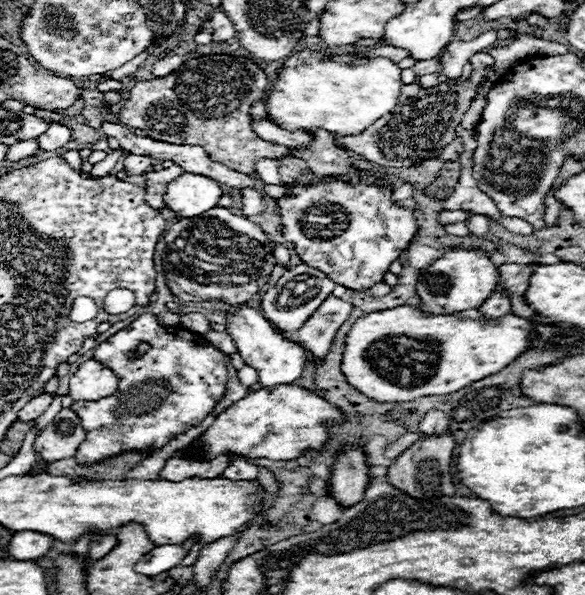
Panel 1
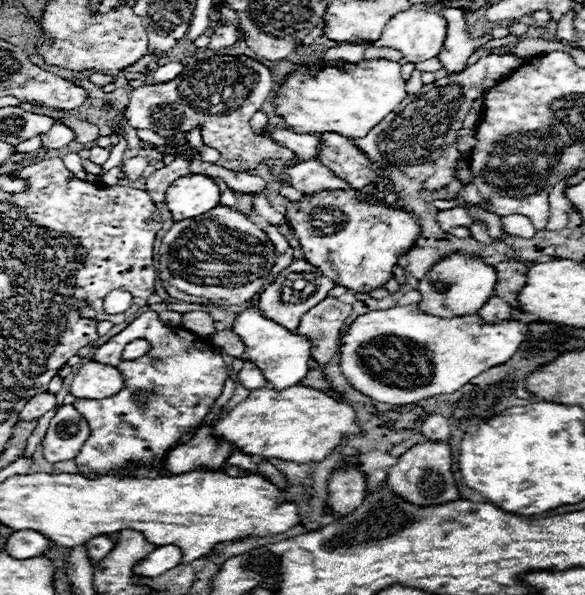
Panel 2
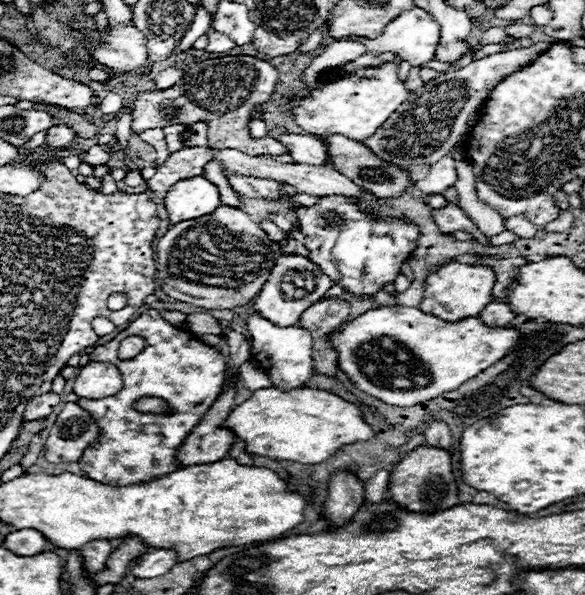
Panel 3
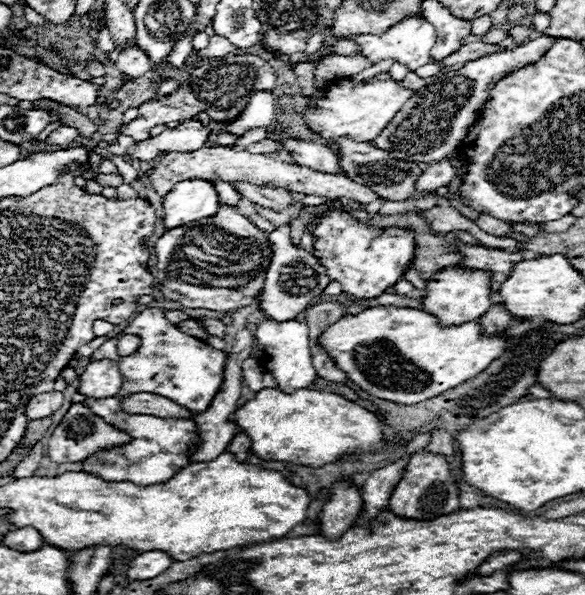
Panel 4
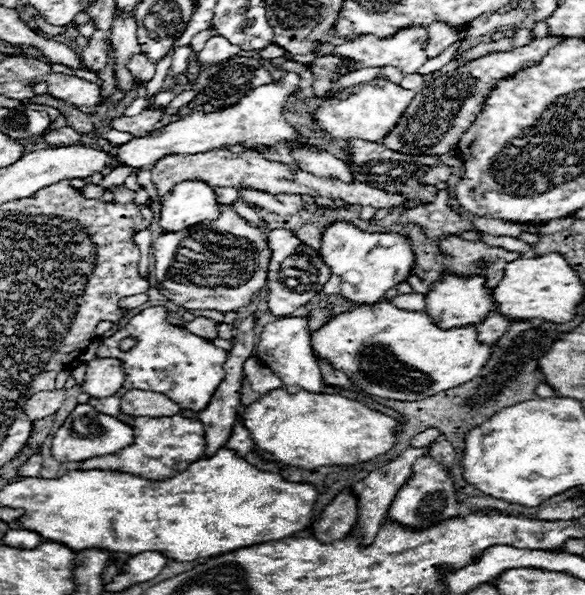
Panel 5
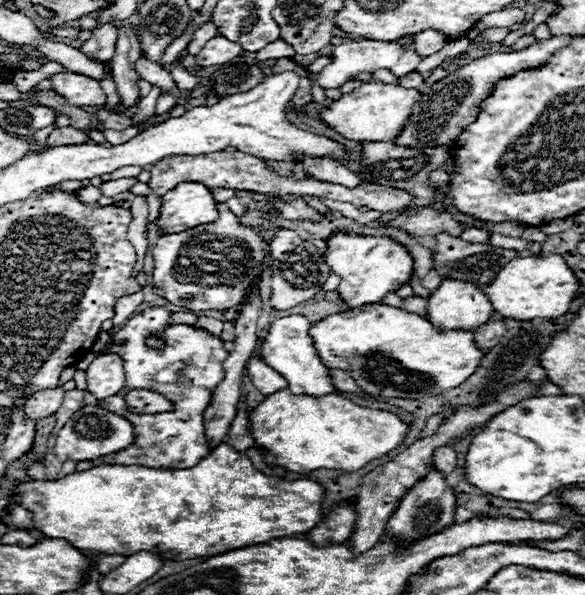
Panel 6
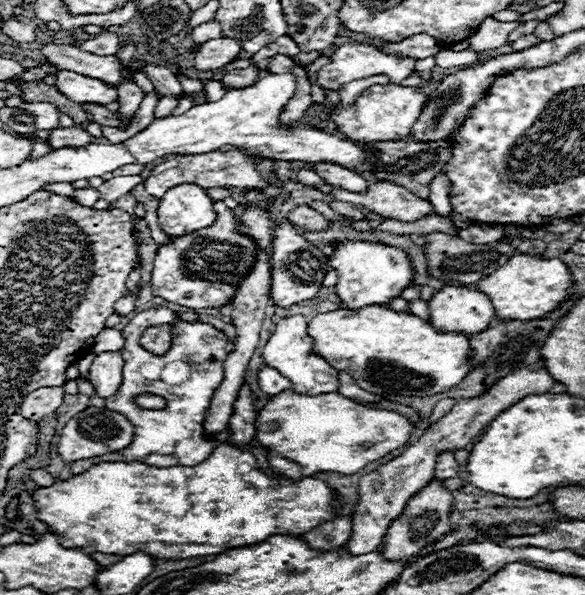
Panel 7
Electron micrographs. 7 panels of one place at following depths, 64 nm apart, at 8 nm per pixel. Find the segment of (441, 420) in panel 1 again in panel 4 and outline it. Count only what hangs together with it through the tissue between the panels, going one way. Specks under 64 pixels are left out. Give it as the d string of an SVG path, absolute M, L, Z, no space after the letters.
M432 430L432 440L426 446L428 452L434 454L442 454L448 460L454 456L454 446L452 446L452 436L446 430Z

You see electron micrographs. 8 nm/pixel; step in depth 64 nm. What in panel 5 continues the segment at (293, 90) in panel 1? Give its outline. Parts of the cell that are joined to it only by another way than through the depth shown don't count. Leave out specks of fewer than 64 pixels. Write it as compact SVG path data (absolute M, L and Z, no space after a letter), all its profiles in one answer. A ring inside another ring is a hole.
M380 76L366 84L348 86L338 96L328 98L314 112L314 120L334 138L344 138L344 140L360 138L360 140L368 140L368 142L380 142L382 138L388 136L388 132L394 128L394 124L398 124L398 120L402 118L402 112L406 112L404 108L410 104L410 100L414 100L416 94L418 94L416 90L400 88L398 84L392 84ZM294 146L292 156L294 156L294 162L300 164L298 168L302 168L302 170L314 174L314 176L334 176L336 180L346 180L346 184L354 182L350 168L326 150L308 148L308 146L306 148Z

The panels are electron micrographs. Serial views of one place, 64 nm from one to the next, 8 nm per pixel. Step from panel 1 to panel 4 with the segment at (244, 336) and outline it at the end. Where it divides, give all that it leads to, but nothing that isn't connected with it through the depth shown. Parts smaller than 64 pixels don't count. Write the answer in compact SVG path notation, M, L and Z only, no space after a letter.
M264 320L264 322L260 322L254 338L256 338L256 348L252 350L252 356L260 362L260 366L264 366L276 378L282 392L296 392L300 388L314 388L318 374L316 374L316 368L312 366L310 338L308 338L306 322Z

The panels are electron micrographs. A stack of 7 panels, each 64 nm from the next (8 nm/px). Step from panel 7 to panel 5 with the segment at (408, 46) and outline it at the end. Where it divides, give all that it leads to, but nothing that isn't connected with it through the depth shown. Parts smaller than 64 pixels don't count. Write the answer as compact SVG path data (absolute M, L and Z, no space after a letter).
M434 22L428 28L428 36L430 40L426 42L426 56L432 58L432 56L438 56L442 50L446 50L452 42L466 38L466 28L448 28L446 24Z

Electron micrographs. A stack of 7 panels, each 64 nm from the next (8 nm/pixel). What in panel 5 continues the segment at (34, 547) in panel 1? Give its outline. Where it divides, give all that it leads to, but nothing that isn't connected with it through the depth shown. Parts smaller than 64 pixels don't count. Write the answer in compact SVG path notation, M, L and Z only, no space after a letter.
M10 530L2 538L2 544L14 546L14 548L34 548L42 542L42 536L32 530Z

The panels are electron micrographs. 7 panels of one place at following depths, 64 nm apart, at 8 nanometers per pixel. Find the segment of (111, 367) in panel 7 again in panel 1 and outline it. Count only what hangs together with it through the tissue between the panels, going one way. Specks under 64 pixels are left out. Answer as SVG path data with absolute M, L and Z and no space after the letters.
M86 360L70 378L68 394L74 400L98 400L118 390L118 376L96 360Z

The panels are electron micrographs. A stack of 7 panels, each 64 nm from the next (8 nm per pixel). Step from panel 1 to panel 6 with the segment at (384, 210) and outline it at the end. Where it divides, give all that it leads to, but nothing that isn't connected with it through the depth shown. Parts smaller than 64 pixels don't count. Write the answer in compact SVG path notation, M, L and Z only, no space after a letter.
M334 234L326 240L328 250L324 254L330 270L340 276L338 294L350 308L360 308L366 304L378 304L388 292L396 292L400 286L408 284L412 278L412 256L408 250L386 238L386 236L352 236L352 234Z

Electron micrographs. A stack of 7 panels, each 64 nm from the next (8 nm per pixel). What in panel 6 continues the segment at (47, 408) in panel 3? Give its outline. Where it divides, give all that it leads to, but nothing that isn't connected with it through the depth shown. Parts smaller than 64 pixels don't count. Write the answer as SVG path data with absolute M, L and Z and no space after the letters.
M62 386L38 390L38 392L34 392L32 396L26 398L24 414L30 420L40 420L44 416L54 414L62 406L62 400L64 400L64 388Z

